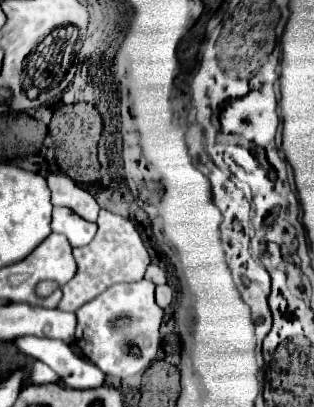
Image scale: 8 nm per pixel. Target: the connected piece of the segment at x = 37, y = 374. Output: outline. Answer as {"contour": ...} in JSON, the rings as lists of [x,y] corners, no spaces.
{"contour":[[[32,362],[32,368],[28,370],[28,376],[26,376],[26,382],[28,384],[34,384],[34,386],[42,386],[42,384],[50,384],[50,382],[56,382],[58,376],[52,368],[48,368],[44,362]]]}

